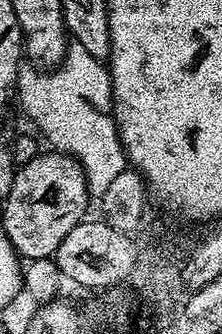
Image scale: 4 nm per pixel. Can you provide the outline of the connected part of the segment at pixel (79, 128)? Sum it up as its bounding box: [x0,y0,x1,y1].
[17,42,128,197]

